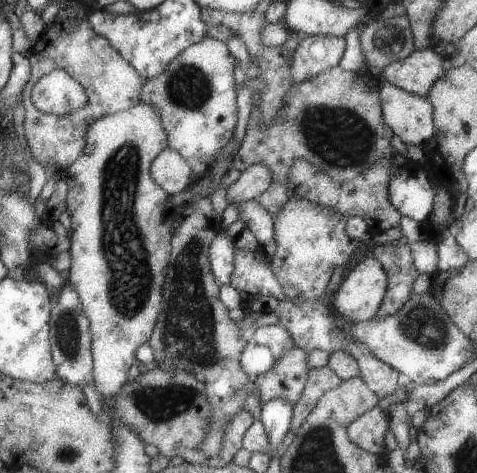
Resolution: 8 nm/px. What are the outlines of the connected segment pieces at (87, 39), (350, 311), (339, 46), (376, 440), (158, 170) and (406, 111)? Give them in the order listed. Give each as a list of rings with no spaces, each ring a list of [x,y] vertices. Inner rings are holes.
[[[59,15],[47,25],[28,57],[32,64],[32,75],[23,92],[25,108],[29,116],[25,120],[27,134],[24,137],[27,139],[28,148],[33,157],[45,168],[56,165],[56,174],[59,178],[67,180],[68,168],[86,149],[86,138],[87,133],[90,132],[90,126],[104,116],[127,110],[137,104],[142,94],[144,81],[138,71],[123,58],[122,54],[119,54],[110,40],[94,29],[88,15],[82,18]],[[57,69],[70,72],[85,90],[83,106],[61,116],[43,114],[32,99],[32,92],[37,82]]]
[[[363,257],[337,288],[331,306],[347,322],[368,321],[378,312],[386,294],[387,277],[378,259]]]
[[[305,35],[294,49],[290,74],[295,83],[338,64],[345,41],[331,35]]]
[[[377,405],[354,418],[346,430],[355,446],[375,456],[388,453],[387,434],[391,434],[390,414]]]
[[[167,146],[151,161],[150,175],[168,195],[183,190],[191,184],[191,167],[171,147]]]
[[[382,82],[378,97],[384,122],[403,144],[426,146],[433,140],[435,130],[430,99],[387,82]]]

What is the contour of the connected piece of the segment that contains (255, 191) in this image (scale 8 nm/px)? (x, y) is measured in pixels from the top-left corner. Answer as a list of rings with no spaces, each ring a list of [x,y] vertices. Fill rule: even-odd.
[[[261,162],[254,163],[240,172],[240,176],[232,182],[226,191],[228,204],[254,199],[261,194],[272,181],[270,170]]]

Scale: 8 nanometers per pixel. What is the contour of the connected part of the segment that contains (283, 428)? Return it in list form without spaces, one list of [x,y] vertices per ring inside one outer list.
[[[281,397],[272,398],[260,406],[260,421],[265,429],[268,443],[278,455],[283,452],[281,441],[290,428],[294,407]]]

